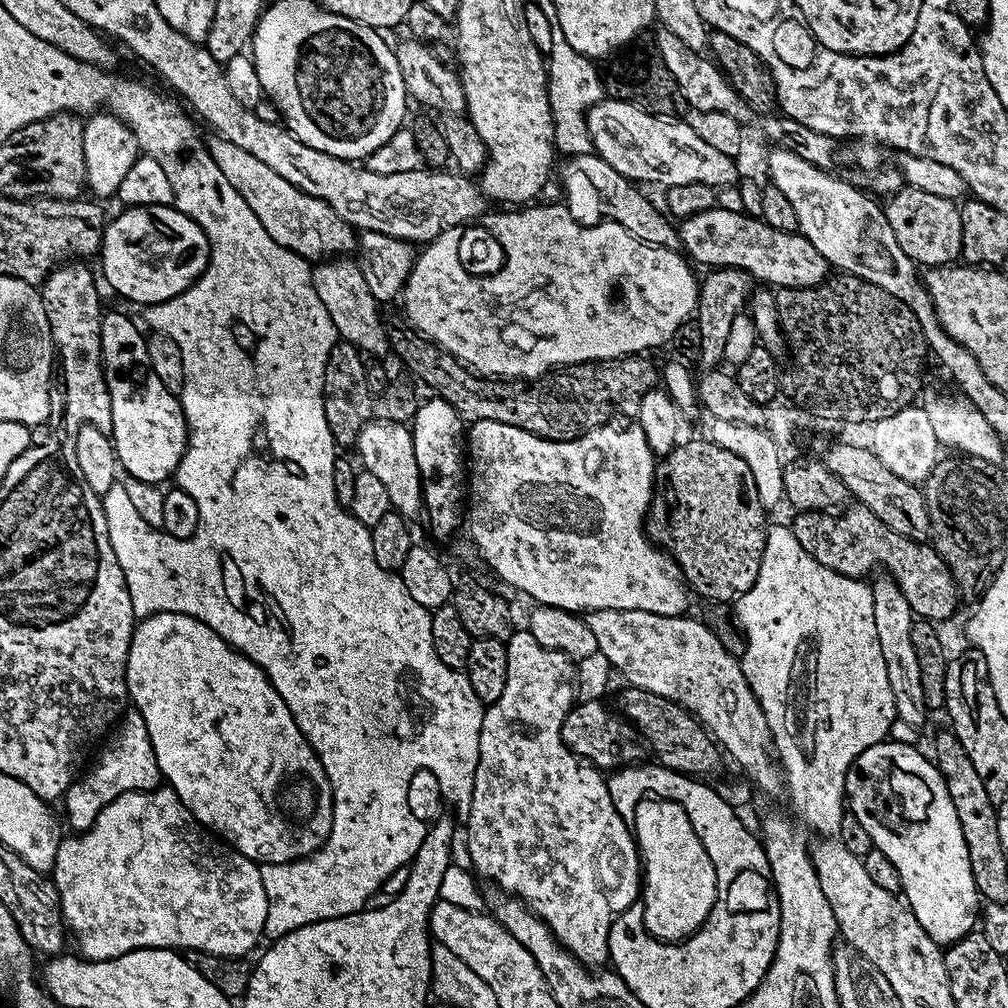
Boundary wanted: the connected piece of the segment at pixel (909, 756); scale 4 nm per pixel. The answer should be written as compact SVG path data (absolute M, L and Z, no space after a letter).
M889 738L862 750L846 774L846 808L870 834L873 849L881 851L894 864L900 879L900 892L906 907L912 911L914 918L918 918L918 926L930 934L934 943L951 946L977 927L982 897L970 870L966 838L962 838L958 810L954 810L954 802L950 802L950 790L946 790L944 775L919 750L919 747Z

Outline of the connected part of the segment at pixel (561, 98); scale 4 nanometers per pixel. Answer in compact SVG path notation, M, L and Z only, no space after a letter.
M556 19L549 22L553 45L546 53L548 69L548 101L552 111L552 125L556 135L556 151L565 157L583 156L593 151L592 140L588 137L588 109L593 108L605 99L604 85L600 79L597 65L589 57L584 56L562 34Z

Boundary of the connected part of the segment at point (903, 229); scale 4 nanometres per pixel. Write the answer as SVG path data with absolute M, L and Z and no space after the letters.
M905 186L894 195L887 197L883 205L886 222L898 238L898 246L913 264L925 269L951 265L961 259L962 218L955 200L938 198L938 194L926 194L926 190Z

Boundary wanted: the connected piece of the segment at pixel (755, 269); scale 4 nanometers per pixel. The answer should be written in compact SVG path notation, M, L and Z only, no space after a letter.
M714 207L710 210L706 210L702 214L694 214L693 216L685 216L683 219L679 221L678 224L678 240L682 245L684 244L683 251L687 253L689 257L693 261L697 260L700 264L708 264L707 267L709 269L713 268L740 268L743 272L748 273L749 277L753 281L759 282L761 280L761 285L764 286L772 286L768 284L777 284L775 287L780 290L787 290L790 288L815 288L817 284L823 284L825 280L828 279L830 275L830 266L826 262L826 258L822 258L822 254L818 254L818 250L814 250L814 246L810 246L810 242L808 239L799 232L783 232L782 230L778 230L774 226L770 226L765 220L763 220L759 215L753 214L753 216L748 216L749 213L747 211L735 212L734 210L722 210L721 208Z

